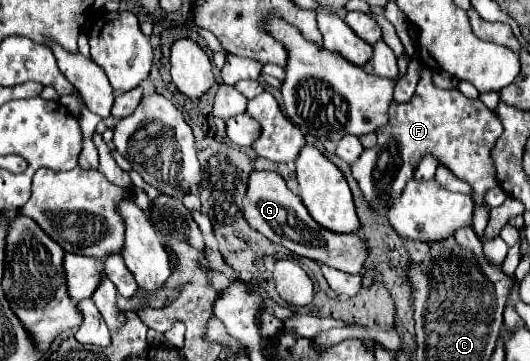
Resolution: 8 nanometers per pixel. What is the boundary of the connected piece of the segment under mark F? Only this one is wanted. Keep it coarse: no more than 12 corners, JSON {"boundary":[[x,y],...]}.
{"boundary":[[425,67],[409,103],[391,103],[377,147],[351,165],[375,211],[433,153],[473,187],[497,187],[499,119],[435,87]]}

